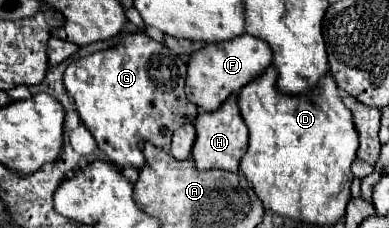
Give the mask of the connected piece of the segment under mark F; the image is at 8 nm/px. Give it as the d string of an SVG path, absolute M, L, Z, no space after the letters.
M248 33L226 43L210 43L194 51L188 61L186 97L194 105L198 105L200 111L216 111L228 99L228 95L240 91L246 83L254 81L254 77L262 75L270 65L272 65L270 45Z

